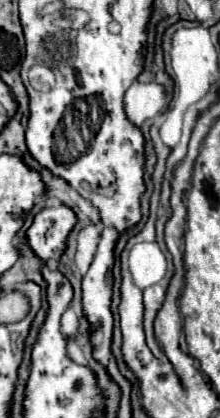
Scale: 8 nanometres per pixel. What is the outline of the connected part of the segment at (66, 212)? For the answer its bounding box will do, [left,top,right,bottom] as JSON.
[27,207,77,259]

